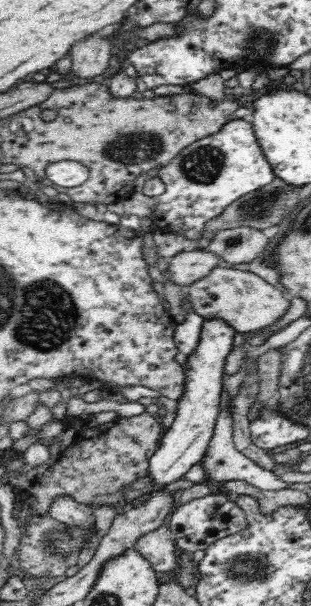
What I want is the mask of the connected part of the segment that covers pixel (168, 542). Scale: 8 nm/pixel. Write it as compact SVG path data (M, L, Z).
M161 526L139 540L135 548L151 563L154 571L174 576L178 568L179 556L171 532L168 532L165 526Z

